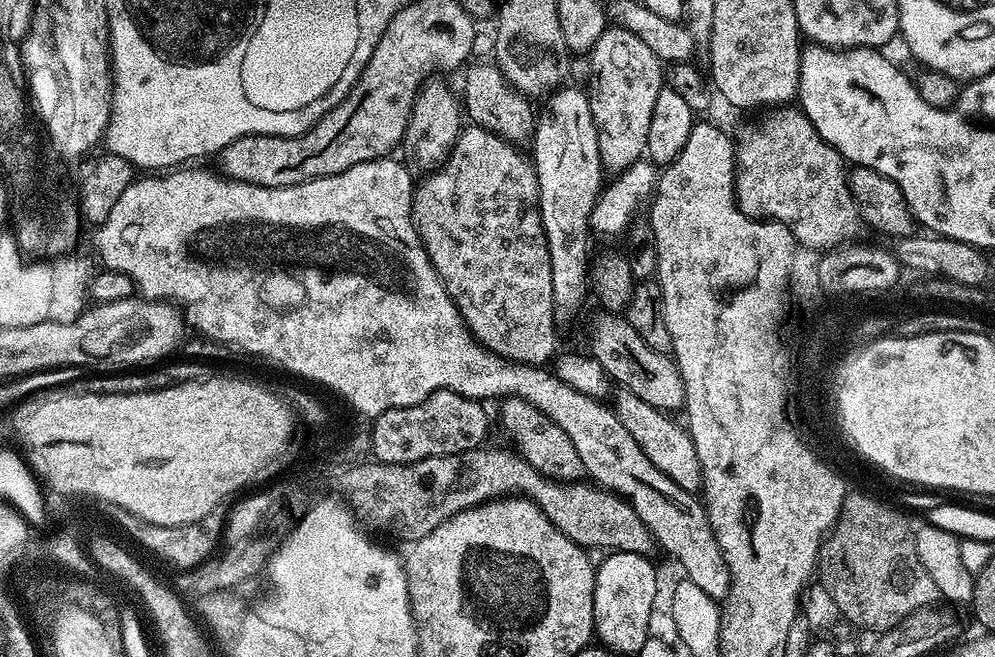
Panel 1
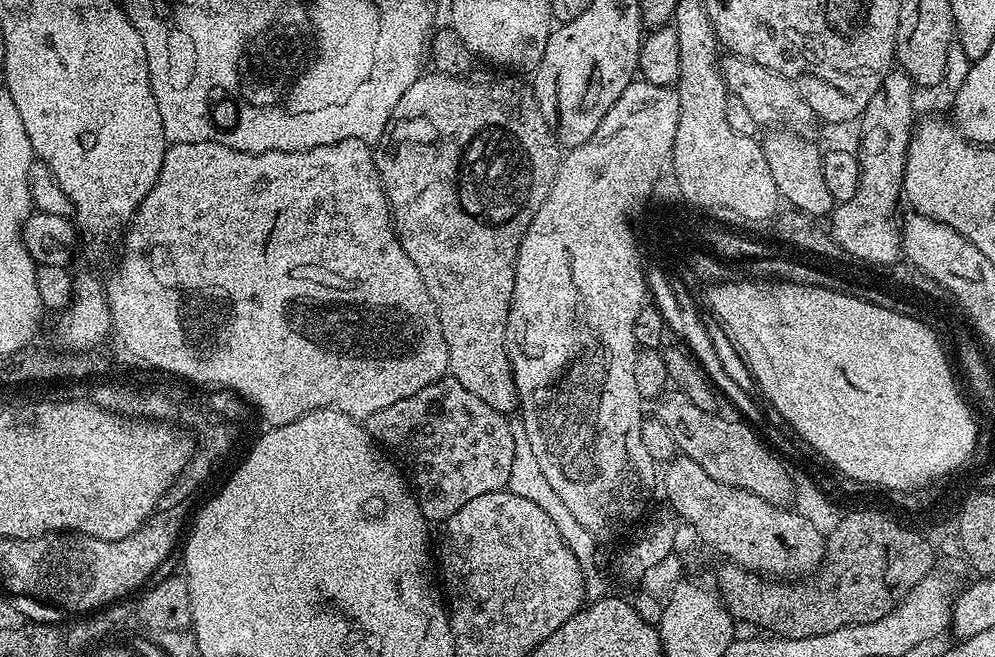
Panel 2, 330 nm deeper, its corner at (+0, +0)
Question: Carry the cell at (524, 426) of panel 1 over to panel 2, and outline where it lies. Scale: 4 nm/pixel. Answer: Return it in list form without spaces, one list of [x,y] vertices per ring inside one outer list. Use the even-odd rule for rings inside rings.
[[[435,70],[425,71],[410,86],[410,90],[406,90],[406,94],[402,94],[402,98],[398,98],[398,106],[394,106],[394,110],[390,114],[390,118],[386,122],[386,130],[380,136],[378,143],[374,148],[376,158],[376,169],[380,175],[380,181],[384,187],[384,193],[388,199],[388,208],[392,211],[392,227],[396,230],[396,236],[400,240],[402,250],[406,250],[406,254],[410,254],[410,262],[414,262],[414,266],[418,266],[418,274],[422,274],[422,282],[426,282],[426,290],[430,290],[430,298],[434,302],[434,306],[438,310],[438,322],[442,326],[442,338],[446,338],[446,350],[448,351],[448,372],[458,382],[462,382],[462,386],[466,386],[466,390],[470,390],[470,394],[478,394],[478,398],[482,398],[482,402],[486,402],[486,406],[494,406],[494,410],[505,414],[511,413],[517,407],[516,399],[516,383],[512,377],[512,367],[508,361],[508,351],[506,350],[506,322],[508,321],[508,311],[512,305],[512,295],[514,294],[514,274],[516,273],[516,255],[520,249],[522,238],[526,234],[526,230],[530,226],[530,222],[534,218],[534,214],[542,206],[542,202],[546,198],[546,194],[550,190],[550,186],[556,177],[556,171],[560,168],[562,159],[562,148],[555,136],[552,134],[552,128],[546,122],[546,118],[542,118],[542,110],[536,101],[536,93],[532,91],[527,83],[524,84],[523,79],[517,78],[512,74],[500,74],[504,76],[491,76],[490,73],[484,72],[481,76],[477,74],[465,74],[462,76],[451,76],[450,74],[442,74]]]

